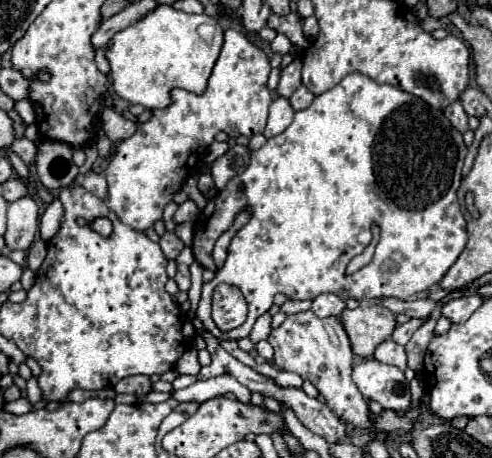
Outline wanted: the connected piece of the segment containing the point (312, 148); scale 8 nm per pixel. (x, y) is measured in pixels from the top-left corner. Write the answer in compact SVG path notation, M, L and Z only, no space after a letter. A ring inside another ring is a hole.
M349 73L333 89L317 95L311 107L297 111L293 123L281 135L271 137L261 149L251 153L251 163L243 173L233 177L215 199L207 201L193 225L191 245L201 265L215 265L211 257L215 241L233 225L235 215L243 207L251 207L253 217L231 239L227 261L215 279L203 283L197 317L217 339L243 339L251 333L255 319L271 309L277 293L285 293L289 299L313 299L321 293L335 293L343 299L371 301L383 297L411 299L415 293L427 291L443 279L467 245L465 219L455 197L465 155L463 137L451 127L443 111L433 109L399 87L377 83L363 73ZM373 225L379 225L383 231L375 257L355 275L347 277L343 267L371 243ZM219 283L239 287L249 305L247 321L233 331L219 331L211 319L211 295Z

